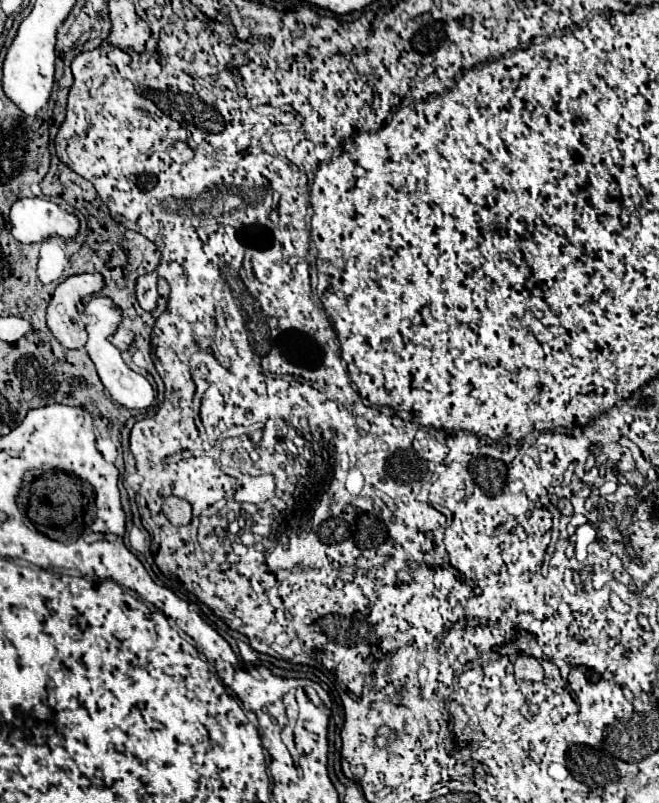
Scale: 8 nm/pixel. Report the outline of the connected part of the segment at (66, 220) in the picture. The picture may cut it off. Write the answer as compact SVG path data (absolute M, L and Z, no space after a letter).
M39 197L15 201L9 211L9 223L11 235L21 243L39 243L51 235L73 239L79 229L73 213Z

